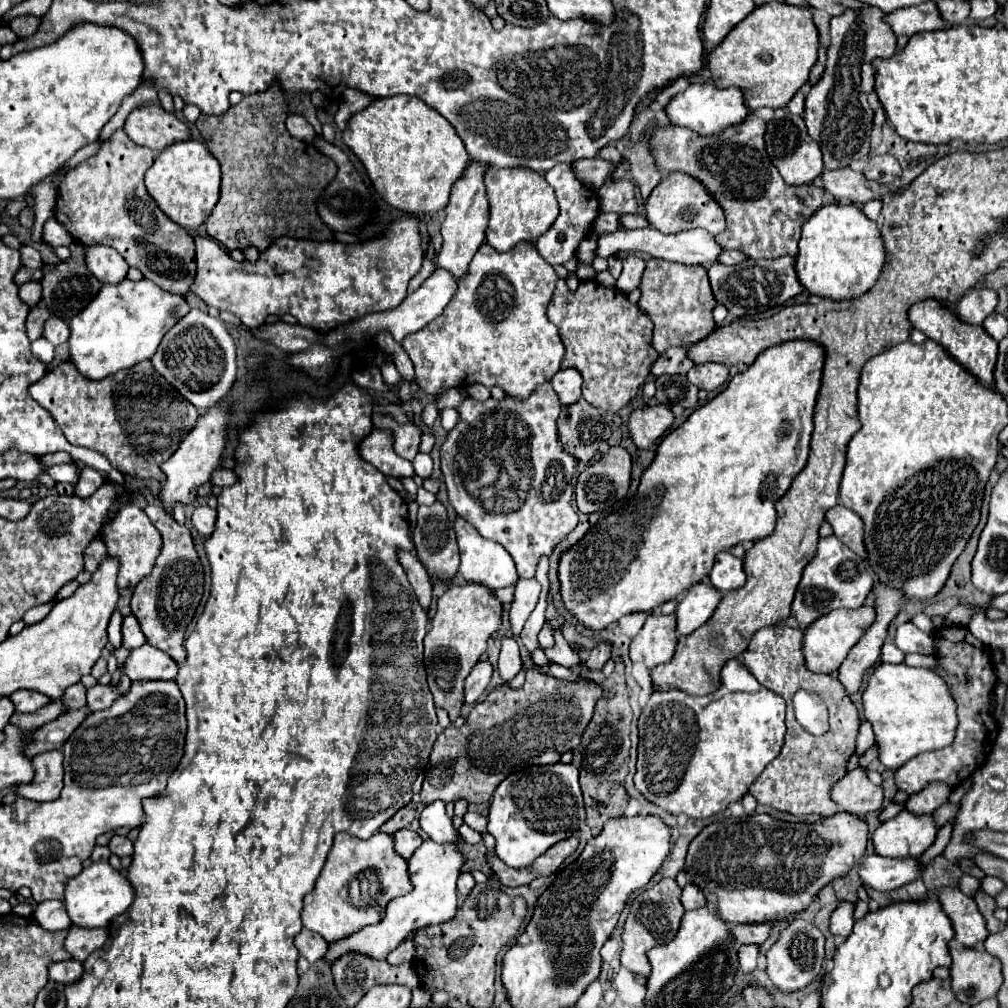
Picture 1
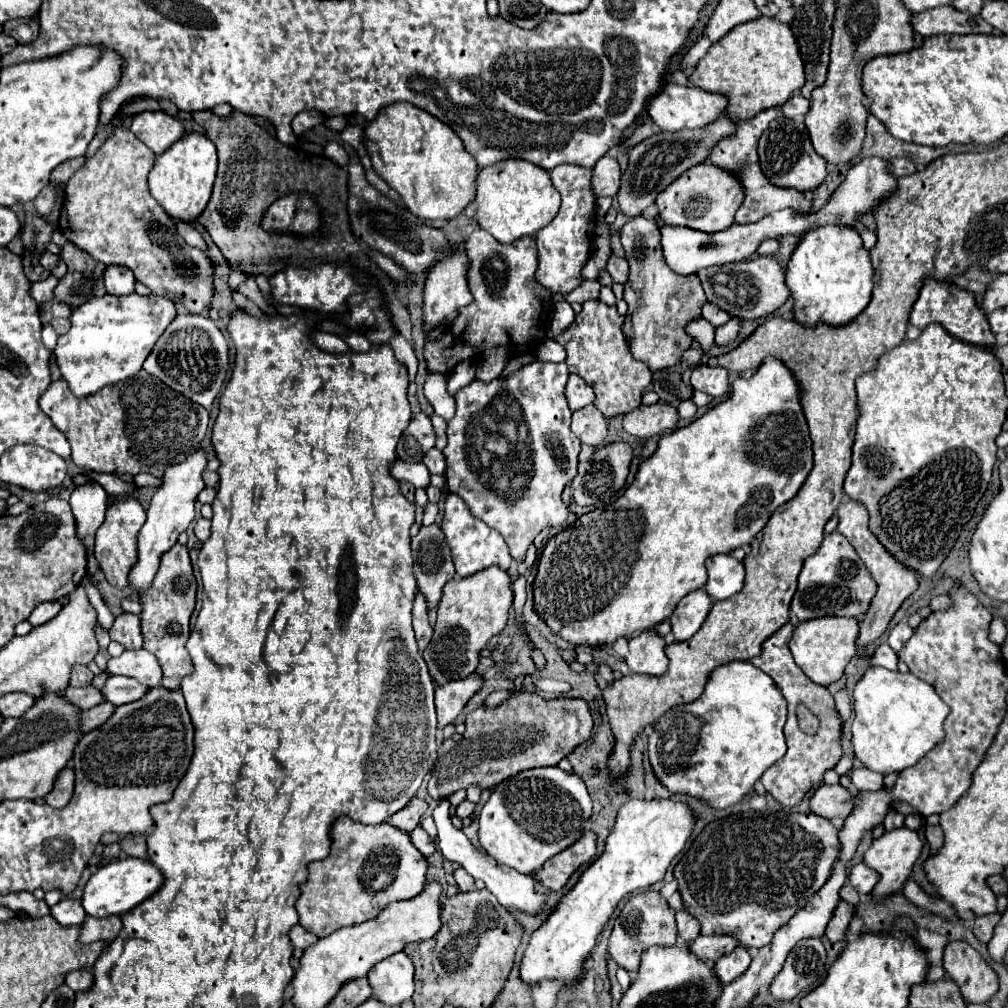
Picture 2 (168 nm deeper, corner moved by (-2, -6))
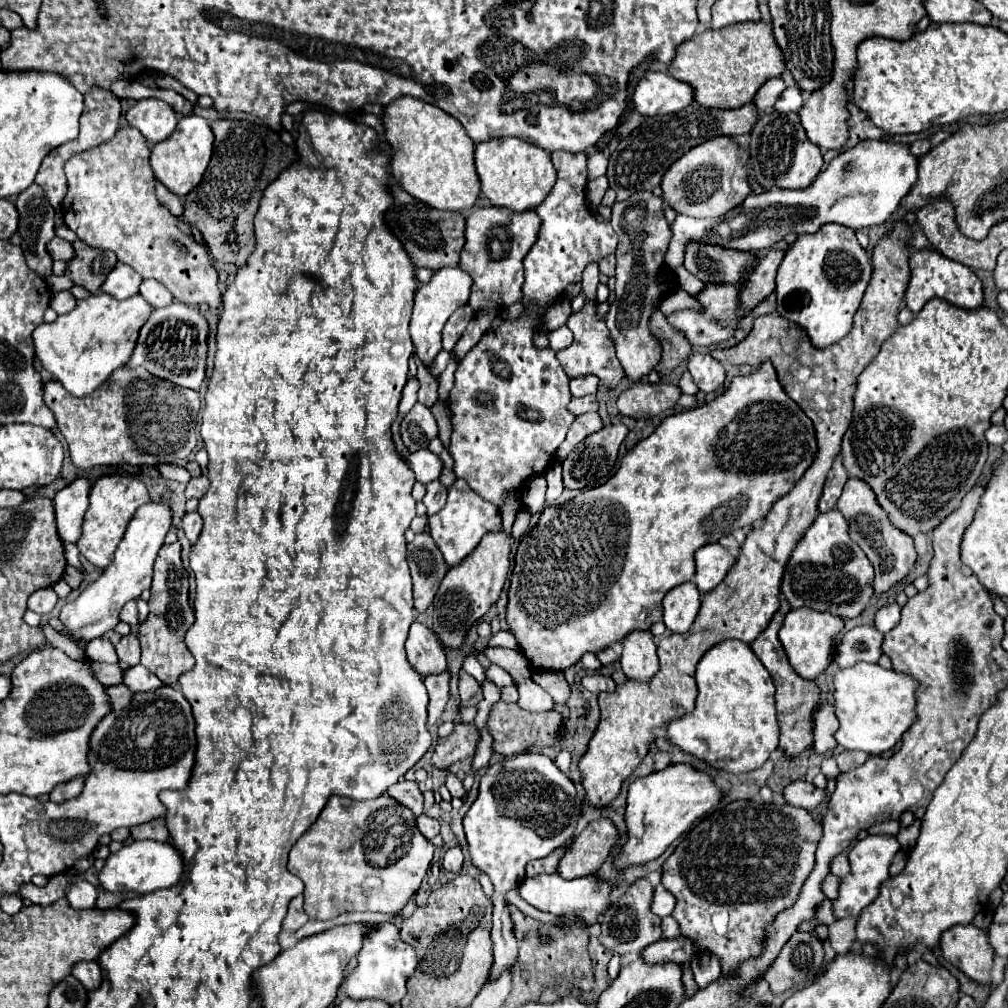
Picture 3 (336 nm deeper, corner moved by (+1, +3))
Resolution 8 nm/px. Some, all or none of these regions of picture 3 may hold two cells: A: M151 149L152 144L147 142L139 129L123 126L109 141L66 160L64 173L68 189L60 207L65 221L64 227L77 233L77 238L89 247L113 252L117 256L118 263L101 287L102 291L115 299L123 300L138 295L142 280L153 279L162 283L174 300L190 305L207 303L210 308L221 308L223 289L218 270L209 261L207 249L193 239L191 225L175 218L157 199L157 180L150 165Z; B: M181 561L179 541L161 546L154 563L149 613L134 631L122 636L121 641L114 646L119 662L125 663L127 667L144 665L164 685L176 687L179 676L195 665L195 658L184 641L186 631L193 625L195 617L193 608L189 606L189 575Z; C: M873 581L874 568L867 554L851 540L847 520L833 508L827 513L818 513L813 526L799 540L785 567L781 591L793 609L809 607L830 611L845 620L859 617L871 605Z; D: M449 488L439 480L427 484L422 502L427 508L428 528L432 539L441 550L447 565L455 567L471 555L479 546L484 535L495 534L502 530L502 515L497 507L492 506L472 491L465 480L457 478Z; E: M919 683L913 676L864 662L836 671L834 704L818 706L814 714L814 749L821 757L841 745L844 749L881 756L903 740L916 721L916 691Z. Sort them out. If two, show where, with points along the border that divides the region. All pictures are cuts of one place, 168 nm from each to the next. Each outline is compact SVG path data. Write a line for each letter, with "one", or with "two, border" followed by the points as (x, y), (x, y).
A: two, border (118, 262), (129, 265), (142, 279)
B: two, border (134, 630), (139, 641), (140, 663)
C: one
D: two, border (448, 488), (445, 503), (428, 516)
E: two, border (834, 704), (834, 713), (839, 724), (834, 734), (837, 744)

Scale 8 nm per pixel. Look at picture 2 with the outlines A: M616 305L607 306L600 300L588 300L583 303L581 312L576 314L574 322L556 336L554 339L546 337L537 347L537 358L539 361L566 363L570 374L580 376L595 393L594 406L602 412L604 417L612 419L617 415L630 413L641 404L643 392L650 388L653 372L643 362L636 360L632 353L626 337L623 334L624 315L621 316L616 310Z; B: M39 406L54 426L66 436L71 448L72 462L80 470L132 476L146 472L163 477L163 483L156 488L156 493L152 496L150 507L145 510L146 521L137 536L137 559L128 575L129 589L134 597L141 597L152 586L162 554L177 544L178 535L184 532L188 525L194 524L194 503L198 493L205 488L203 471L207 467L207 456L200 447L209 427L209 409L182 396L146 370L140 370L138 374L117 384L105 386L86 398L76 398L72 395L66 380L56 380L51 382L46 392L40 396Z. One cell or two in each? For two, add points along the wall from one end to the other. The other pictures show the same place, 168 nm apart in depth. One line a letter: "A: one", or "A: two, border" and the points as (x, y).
A: two, border (553, 339), (564, 348), (565, 362)
B: two, border (200, 449), (192, 452), (181, 461), (171, 464), (164, 471), (163, 476)

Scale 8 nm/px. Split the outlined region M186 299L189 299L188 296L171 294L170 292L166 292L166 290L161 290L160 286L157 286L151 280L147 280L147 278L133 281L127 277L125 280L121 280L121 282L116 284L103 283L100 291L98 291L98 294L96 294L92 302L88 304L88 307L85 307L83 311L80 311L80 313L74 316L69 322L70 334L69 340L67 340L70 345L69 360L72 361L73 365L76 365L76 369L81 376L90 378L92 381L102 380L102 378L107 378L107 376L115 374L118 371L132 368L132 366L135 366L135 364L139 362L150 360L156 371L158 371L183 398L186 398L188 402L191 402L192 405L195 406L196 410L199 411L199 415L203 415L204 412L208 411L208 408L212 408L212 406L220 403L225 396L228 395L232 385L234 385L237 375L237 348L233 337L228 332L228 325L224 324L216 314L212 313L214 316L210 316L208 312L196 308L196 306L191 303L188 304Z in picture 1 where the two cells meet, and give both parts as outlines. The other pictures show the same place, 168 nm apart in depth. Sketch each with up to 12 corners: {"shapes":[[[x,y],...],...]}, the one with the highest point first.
{"shapes":[[[147,278],[103,283],[69,322],[92,381],[150,360],[190,311]],[[192,305],[150,358],[199,415],[228,395],[228,325]]]}

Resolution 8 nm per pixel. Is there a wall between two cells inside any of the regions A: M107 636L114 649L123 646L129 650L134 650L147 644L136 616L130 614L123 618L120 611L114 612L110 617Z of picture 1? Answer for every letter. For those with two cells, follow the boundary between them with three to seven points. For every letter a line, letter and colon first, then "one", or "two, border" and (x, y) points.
A: two, border (123, 618), (120, 627), (123, 645)

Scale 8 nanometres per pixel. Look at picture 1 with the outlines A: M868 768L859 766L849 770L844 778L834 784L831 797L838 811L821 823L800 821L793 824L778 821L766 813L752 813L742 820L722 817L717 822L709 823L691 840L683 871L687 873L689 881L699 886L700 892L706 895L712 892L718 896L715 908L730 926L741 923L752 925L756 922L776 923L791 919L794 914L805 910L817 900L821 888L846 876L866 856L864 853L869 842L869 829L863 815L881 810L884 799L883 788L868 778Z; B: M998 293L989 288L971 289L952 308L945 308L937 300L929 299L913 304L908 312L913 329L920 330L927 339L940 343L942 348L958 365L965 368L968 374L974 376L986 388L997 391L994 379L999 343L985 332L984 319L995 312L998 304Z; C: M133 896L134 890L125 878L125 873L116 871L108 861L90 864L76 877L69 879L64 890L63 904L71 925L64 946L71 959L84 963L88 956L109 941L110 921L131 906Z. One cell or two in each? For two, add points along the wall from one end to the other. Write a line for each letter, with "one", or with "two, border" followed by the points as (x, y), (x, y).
A: two, border (838, 810), (858, 814), (862, 817)
B: two, border (952, 308), (953, 313), (962, 322), (980, 326)
C: two, border (71, 925), (84, 928), (107, 926)

